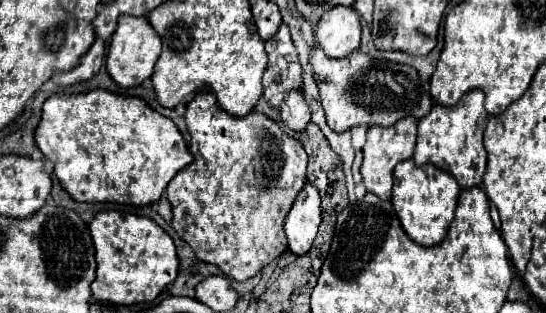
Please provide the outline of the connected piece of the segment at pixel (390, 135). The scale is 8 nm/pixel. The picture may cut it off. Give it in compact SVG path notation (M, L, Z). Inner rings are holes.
M408 116L392 126L372 126L368 128L368 140L364 144L364 162L362 162L362 180L366 190L376 194L382 200L392 198L392 170L398 162L410 160L416 146L416 126L418 120Z

